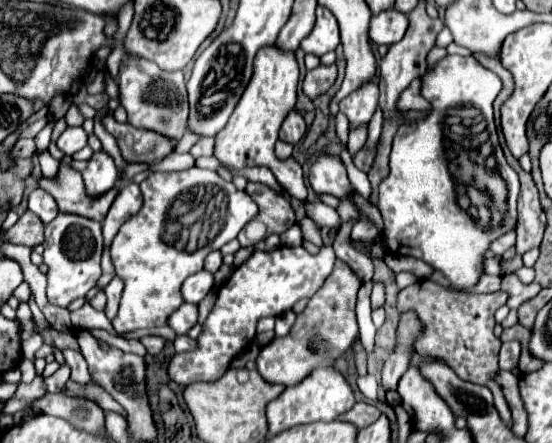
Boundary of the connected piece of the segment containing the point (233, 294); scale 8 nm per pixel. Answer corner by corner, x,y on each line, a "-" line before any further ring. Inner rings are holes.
280,245
272,251
254,251
252,257
242,263
232,277
218,291
218,299
208,319
202,325
198,337
198,349
182,355
174,355
168,367
172,381
180,385
190,385
194,381
216,381
224,375
230,361
244,349
246,343
230,343
230,339
252,341
256,335
256,323
260,317
276,317
302,297
312,297
324,279
334,269
334,249
324,245
318,255
310,255
304,247

